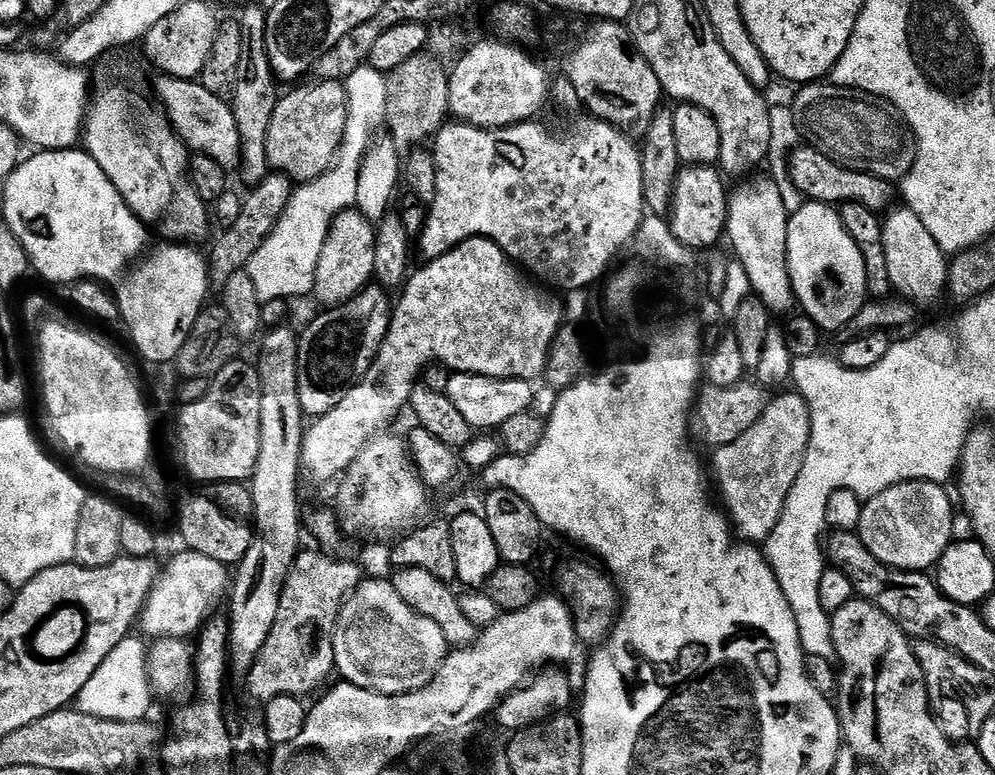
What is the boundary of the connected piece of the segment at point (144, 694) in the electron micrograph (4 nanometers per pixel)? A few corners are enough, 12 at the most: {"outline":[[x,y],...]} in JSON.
{"outline":[[145,641],[110,650],[74,704],[99,720],[143,720],[154,693]]}

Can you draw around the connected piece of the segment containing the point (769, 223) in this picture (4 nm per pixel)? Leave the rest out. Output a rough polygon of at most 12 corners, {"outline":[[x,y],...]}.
{"outline":[[769,174],[731,189],[727,243],[769,312],[791,313],[788,221]]}

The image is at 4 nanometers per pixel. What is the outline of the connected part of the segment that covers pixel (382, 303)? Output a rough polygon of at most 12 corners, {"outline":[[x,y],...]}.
{"outline":[[363,288],[299,337],[298,398],[324,416],[370,370],[392,324]]}

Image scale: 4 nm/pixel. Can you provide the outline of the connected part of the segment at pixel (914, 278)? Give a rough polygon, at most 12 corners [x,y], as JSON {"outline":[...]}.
{"outline":[[906,206],[883,217],[889,282],[923,306],[945,295],[946,254]]}

